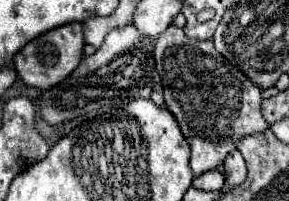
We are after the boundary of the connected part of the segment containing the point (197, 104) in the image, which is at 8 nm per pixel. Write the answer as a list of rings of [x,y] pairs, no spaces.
[[[170,25],[158,37],[154,59],[164,87],[166,109],[176,117],[190,145],[190,167],[194,175],[216,169],[236,149],[242,135],[270,127],[260,113],[264,91],[238,67],[226,63],[212,41],[190,39],[184,35],[184,29]]]

